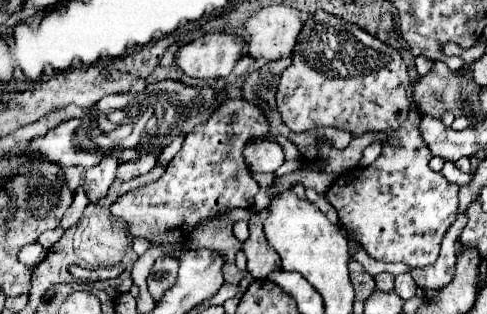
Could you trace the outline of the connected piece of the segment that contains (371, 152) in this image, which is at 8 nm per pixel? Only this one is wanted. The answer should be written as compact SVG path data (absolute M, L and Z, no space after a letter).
M379 142L369 144L369 146L363 150L363 156L361 156L361 160L359 160L359 166L369 166L369 164L379 156L379 148L381 148Z

